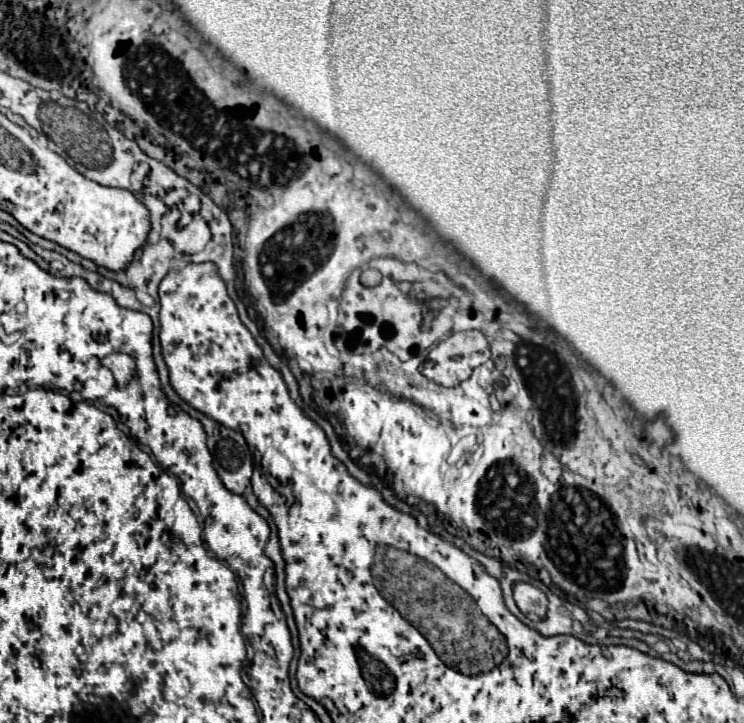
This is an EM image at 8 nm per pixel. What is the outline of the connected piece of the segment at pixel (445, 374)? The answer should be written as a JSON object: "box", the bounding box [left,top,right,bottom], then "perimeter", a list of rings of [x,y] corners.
{"box":[421,331,491,387],"perimeter":[[[461,331],[461,333],[453,333],[451,337],[447,337],[445,341],[441,341],[437,347],[429,351],[427,359],[421,365],[421,373],[437,385],[457,387],[459,383],[469,379],[473,369],[483,365],[489,357],[491,357],[489,343],[481,331]]]}

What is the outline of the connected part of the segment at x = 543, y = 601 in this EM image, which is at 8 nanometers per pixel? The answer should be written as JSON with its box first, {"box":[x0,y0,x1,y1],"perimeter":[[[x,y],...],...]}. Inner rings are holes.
{"box":[515,583,547,619],"perimeter":[[[517,583],[515,585],[515,603],[523,615],[535,615],[539,619],[545,617],[547,613],[547,597],[543,591],[529,583]]]}

